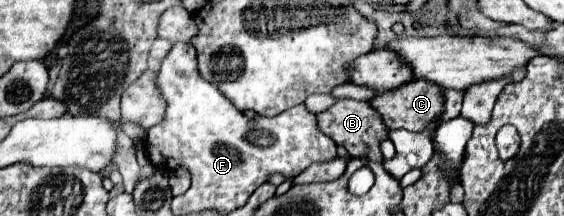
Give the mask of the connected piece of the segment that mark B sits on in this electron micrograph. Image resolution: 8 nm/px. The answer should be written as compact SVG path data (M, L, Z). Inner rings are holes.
M340 98L332 108L318 114L318 126L328 134L338 146L344 146L352 158L366 158L372 162L382 162L380 140L388 138L388 128L382 122L382 116L370 106L370 102L358 102L352 98Z

